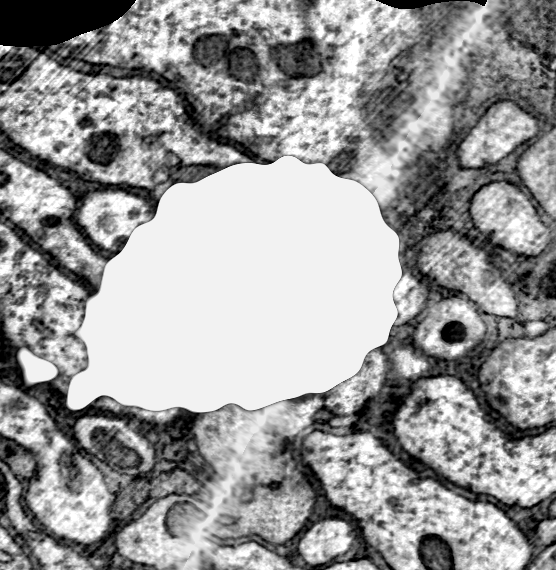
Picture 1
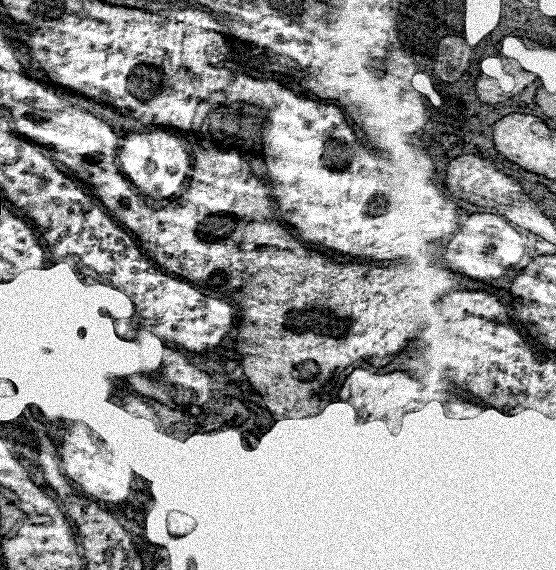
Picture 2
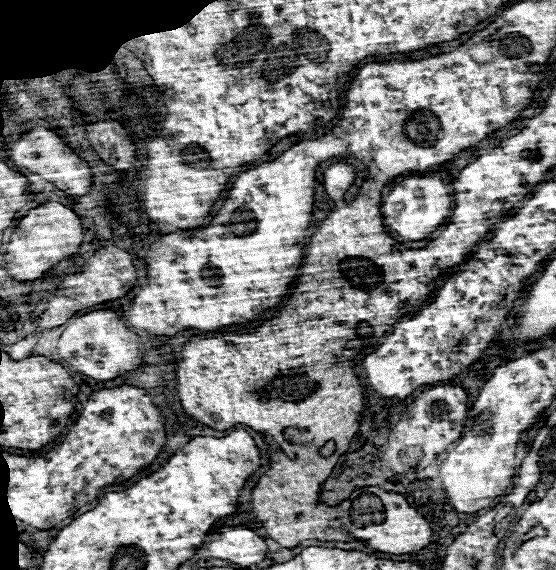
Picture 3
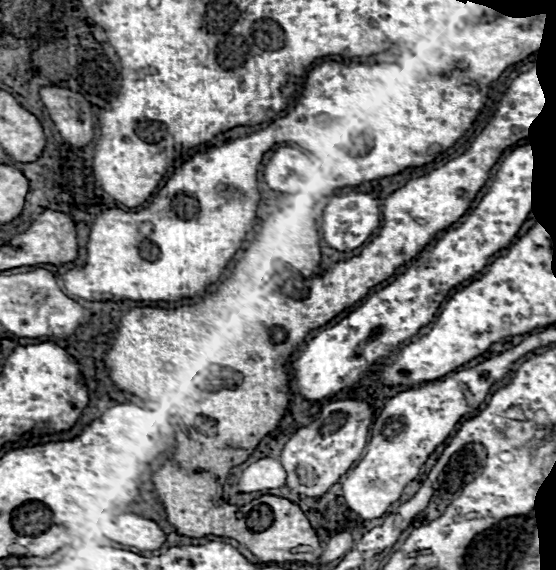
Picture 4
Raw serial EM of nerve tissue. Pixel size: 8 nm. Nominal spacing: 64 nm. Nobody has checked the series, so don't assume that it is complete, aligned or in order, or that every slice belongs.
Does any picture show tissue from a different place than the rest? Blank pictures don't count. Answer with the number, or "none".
none

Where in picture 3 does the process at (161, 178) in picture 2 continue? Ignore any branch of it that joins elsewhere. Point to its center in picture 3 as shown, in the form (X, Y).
(416, 206)

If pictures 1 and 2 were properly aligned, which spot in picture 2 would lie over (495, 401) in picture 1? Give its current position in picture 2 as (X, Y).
(529, 320)

